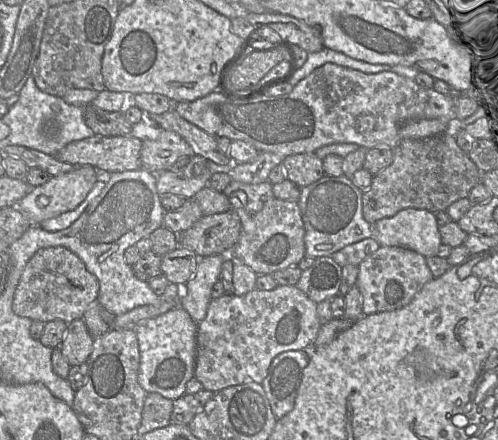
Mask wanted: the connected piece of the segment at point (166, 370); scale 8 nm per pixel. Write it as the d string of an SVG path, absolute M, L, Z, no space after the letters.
M177 308L137 326L135 333L140 353L138 381L147 393L158 393L173 401L187 394L186 384L194 377L198 324L186 310Z

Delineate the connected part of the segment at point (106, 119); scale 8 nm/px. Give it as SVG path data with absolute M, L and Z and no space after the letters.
M89 104L83 107L86 125L95 135L113 137L131 135L132 124L125 118L122 111L106 111Z

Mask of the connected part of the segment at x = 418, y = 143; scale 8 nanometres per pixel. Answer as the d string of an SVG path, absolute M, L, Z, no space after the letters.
M454 129L438 134L418 138L400 139L393 148L392 163L372 176L371 185L362 192L362 214L364 219L373 225L380 219L392 217L407 208L425 209L432 213L446 211L455 201L468 198L471 189L482 180L482 172L456 143Z

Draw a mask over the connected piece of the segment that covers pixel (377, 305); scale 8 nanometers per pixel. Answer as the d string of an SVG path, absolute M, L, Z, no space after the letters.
M380 246L359 265L355 285L362 295L363 315L369 316L407 306L434 277L424 255L405 247Z

